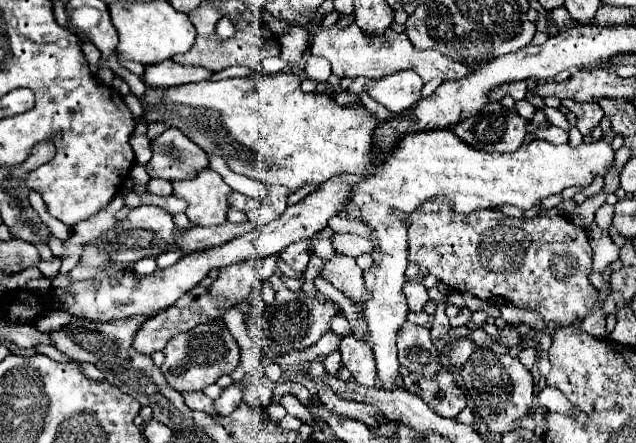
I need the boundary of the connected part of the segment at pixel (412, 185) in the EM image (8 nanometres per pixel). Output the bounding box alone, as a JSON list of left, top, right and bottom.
[140,73,614,389]

